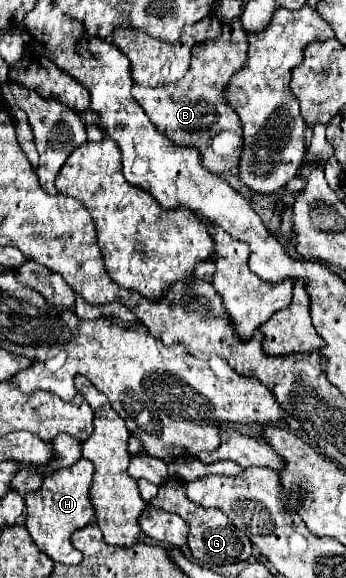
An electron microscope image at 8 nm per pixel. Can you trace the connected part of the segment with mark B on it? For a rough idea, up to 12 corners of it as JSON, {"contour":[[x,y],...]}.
{"contour":[[239,17],[193,47],[189,73],[133,87],[151,123],[213,173],[241,155],[223,87],[245,65]]}

